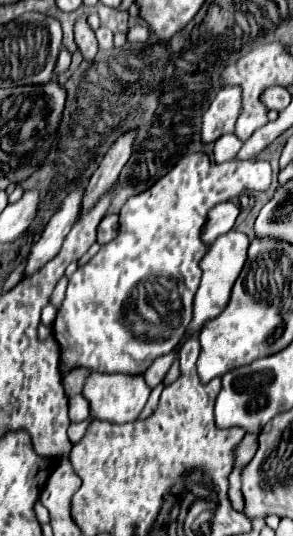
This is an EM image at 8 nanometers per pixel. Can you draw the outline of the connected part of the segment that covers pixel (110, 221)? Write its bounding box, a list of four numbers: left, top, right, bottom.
[98,213,118,245]

